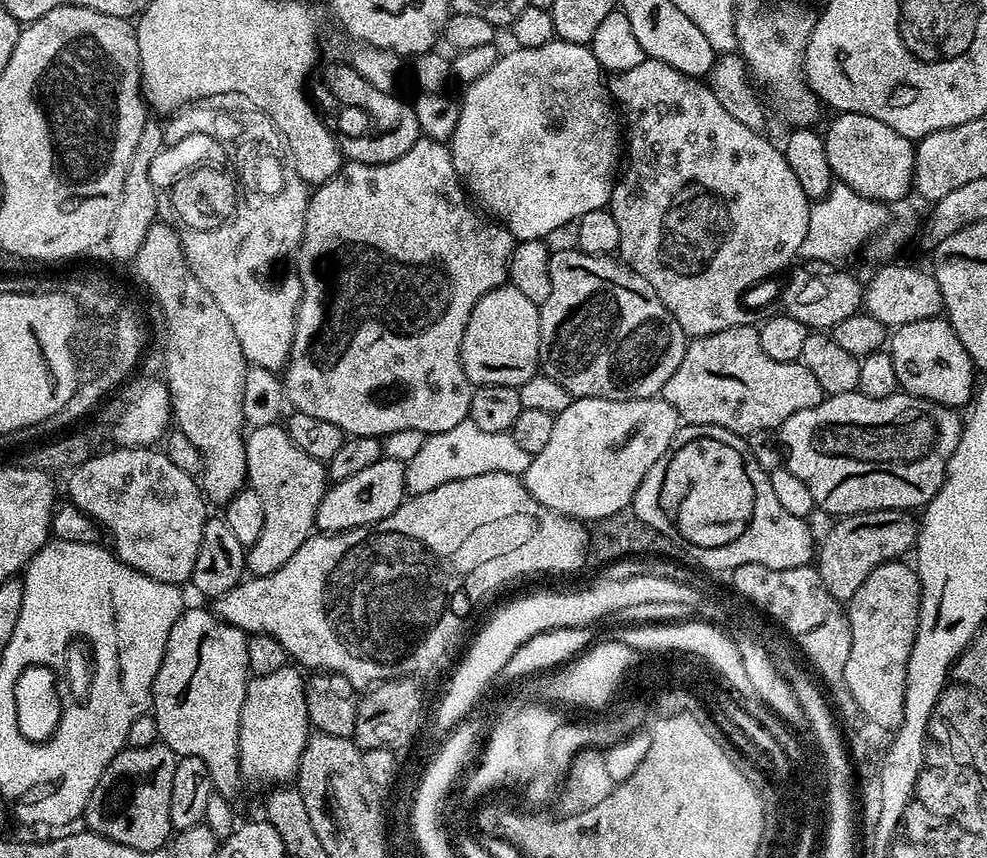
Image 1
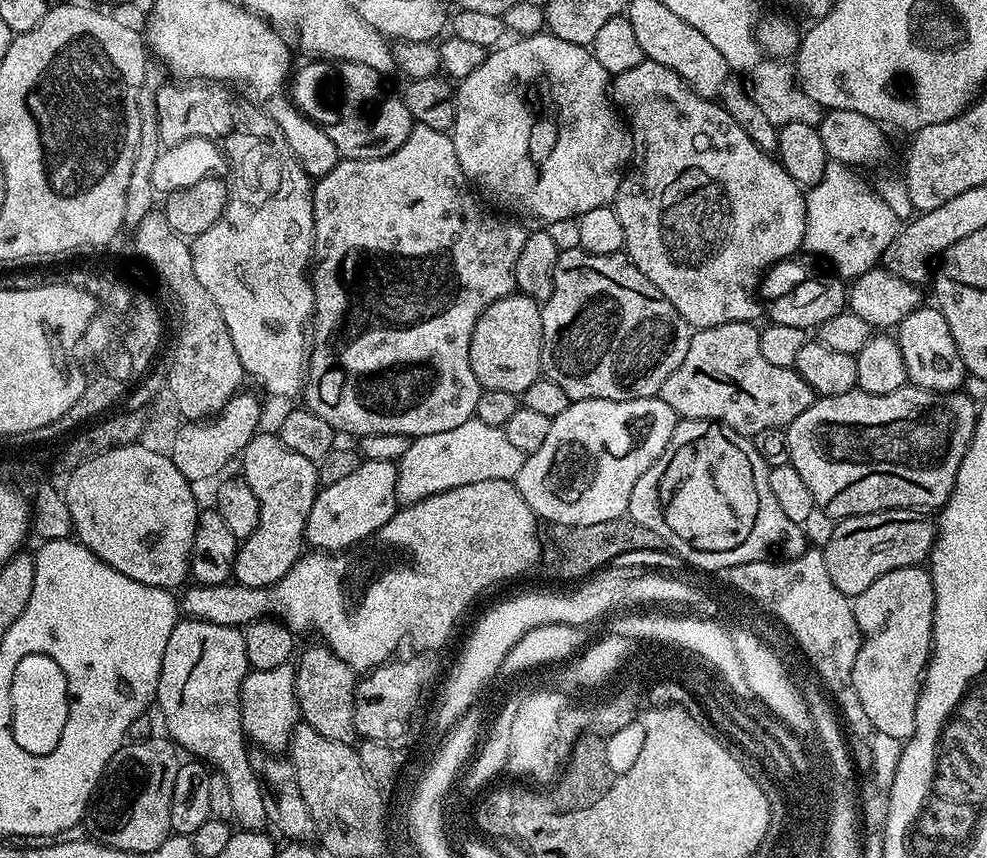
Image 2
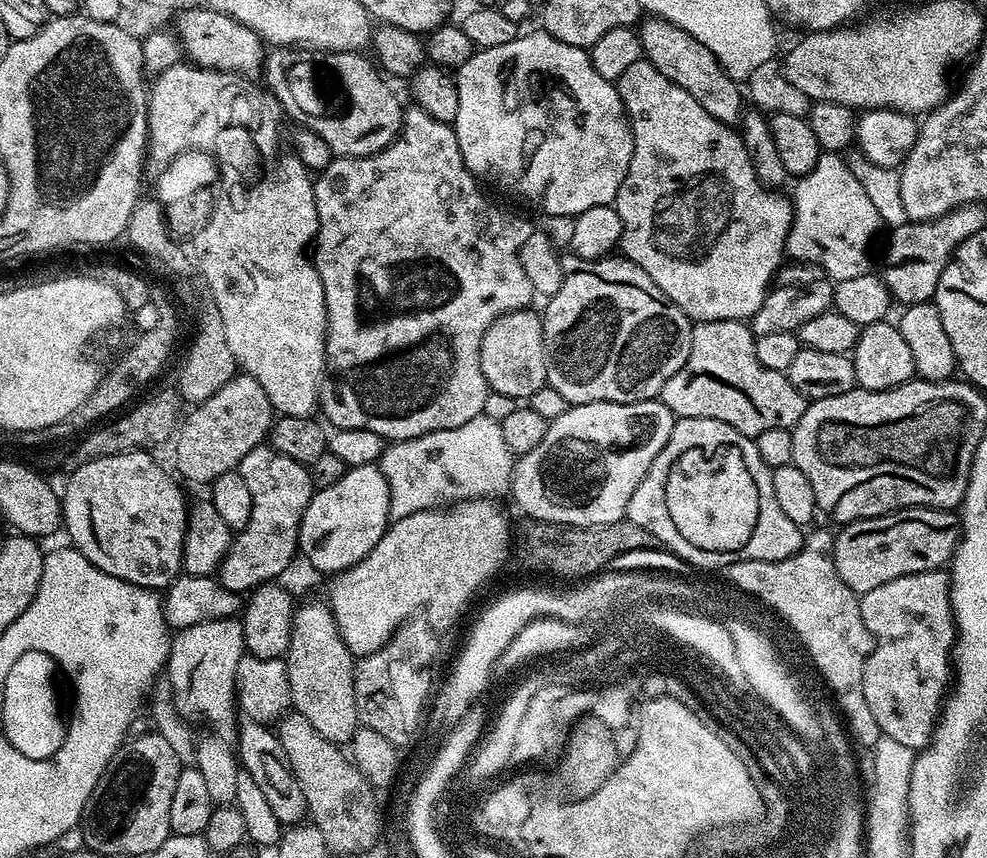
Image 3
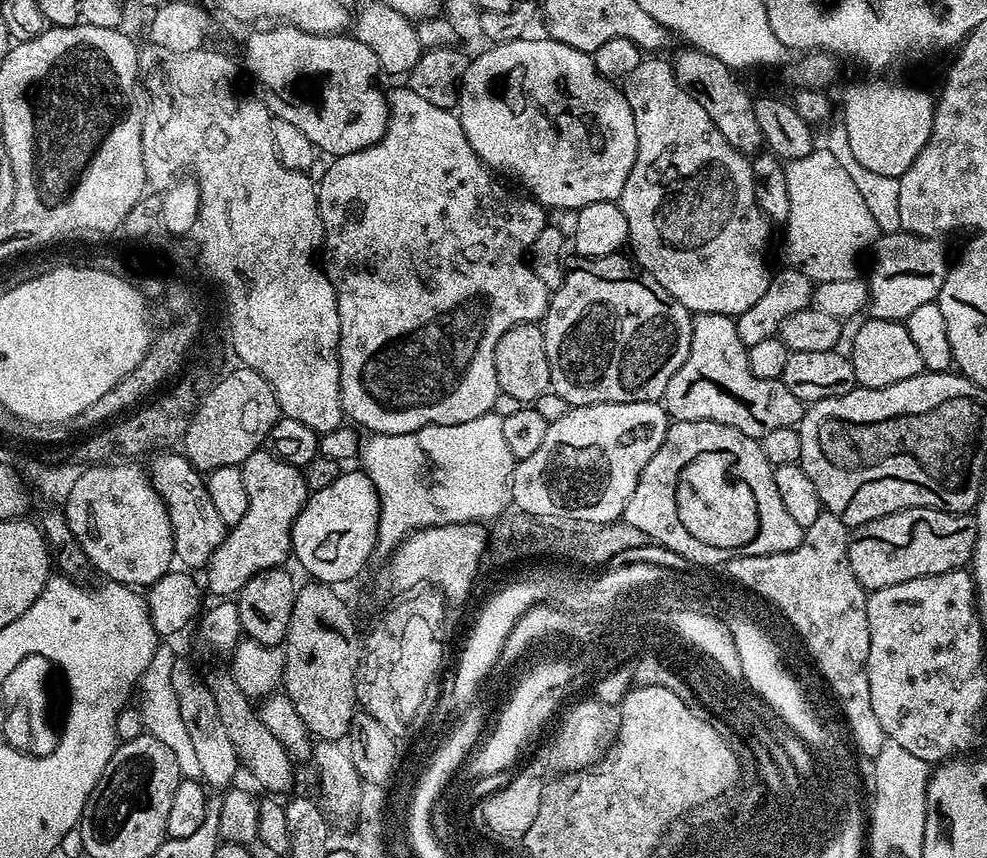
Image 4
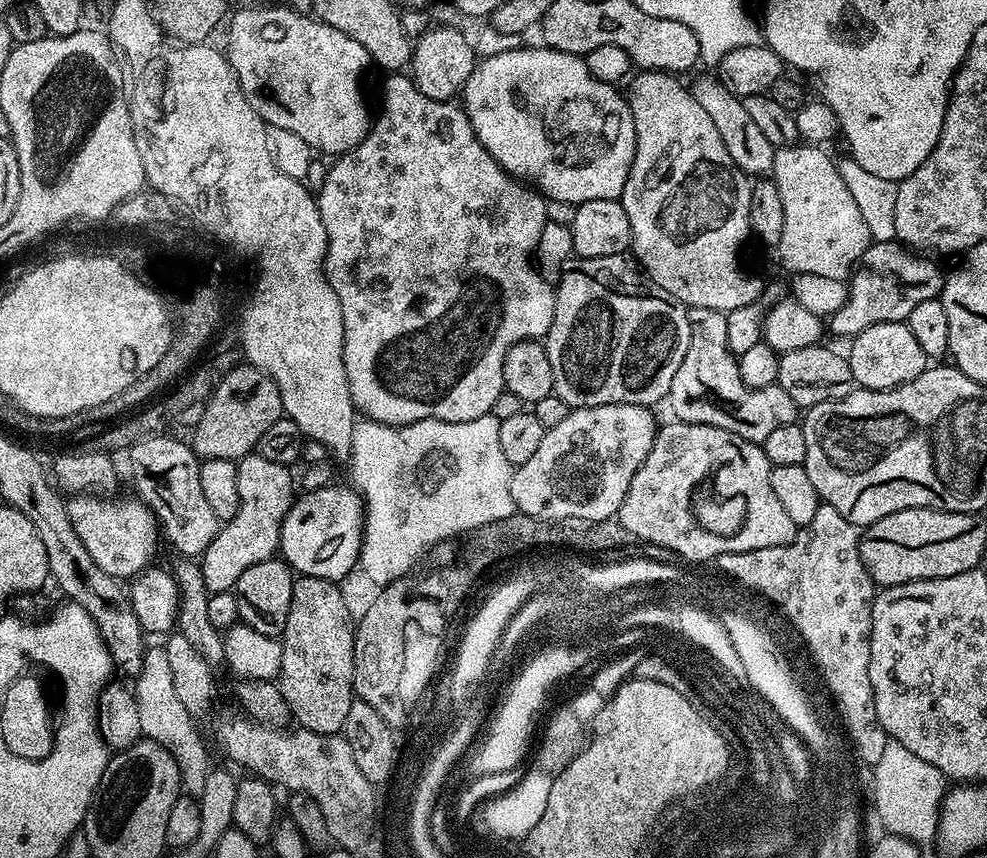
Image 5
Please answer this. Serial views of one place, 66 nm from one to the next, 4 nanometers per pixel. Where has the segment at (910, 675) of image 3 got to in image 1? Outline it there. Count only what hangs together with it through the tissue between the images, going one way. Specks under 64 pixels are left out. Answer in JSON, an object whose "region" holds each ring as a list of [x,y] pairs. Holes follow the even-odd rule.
{"region":[[[903,559],[891,560],[878,566],[858,586],[858,594],[847,601],[846,611],[850,622],[850,658],[846,658],[846,686],[850,694],[854,694],[854,702],[858,702],[858,710],[865,721],[876,728],[899,728],[904,720],[904,695],[906,694],[906,670],[910,662],[910,652],[914,646],[914,638],[918,630],[918,614],[920,613],[920,579],[915,567]]]}

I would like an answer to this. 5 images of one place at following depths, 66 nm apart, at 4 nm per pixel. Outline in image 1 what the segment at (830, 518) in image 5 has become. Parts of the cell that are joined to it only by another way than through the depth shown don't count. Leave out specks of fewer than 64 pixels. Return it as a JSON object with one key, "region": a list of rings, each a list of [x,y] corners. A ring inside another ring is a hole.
{"region":[[[747,564],[732,570],[737,579],[731,586],[739,586],[740,591],[747,593],[752,600],[759,601],[768,611],[779,616],[784,624],[795,632],[797,640],[804,645],[805,652],[815,660],[816,667],[824,673],[825,680],[832,684],[840,700],[844,714],[852,724],[865,723],[863,714],[854,702],[854,694],[846,686],[846,658],[850,658],[850,622],[845,605],[834,599],[822,586],[822,578],[812,564],[794,566],[790,570],[770,570],[770,566]]]}

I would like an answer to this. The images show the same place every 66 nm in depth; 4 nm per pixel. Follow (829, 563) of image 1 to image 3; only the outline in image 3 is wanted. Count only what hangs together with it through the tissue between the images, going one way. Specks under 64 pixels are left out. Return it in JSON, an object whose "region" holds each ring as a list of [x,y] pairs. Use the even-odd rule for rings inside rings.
{"region":[[[899,508],[884,516],[845,524],[839,531],[832,544],[832,561],[842,582],[846,582],[850,590],[863,594],[906,574],[943,569],[962,539],[962,521],[952,510]]]}

